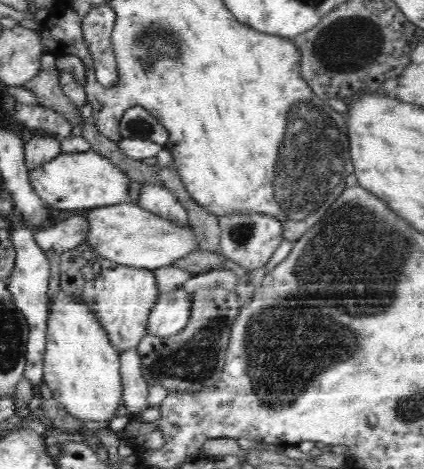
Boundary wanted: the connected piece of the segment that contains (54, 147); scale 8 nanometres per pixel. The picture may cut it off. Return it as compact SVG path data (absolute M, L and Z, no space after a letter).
M42 130L28 133L24 148L28 169L40 166L41 163L56 158L62 152L60 140Z

